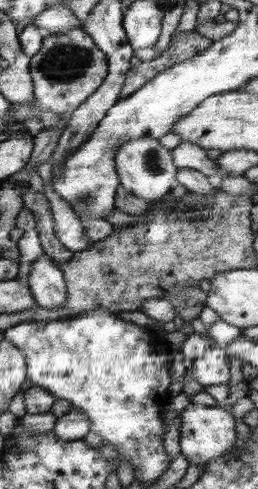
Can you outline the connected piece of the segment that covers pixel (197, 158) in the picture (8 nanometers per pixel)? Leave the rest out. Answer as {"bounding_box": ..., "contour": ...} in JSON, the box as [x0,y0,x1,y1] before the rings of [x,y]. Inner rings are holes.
{"bounding_box":[170,142,228,179],"contour":[[[180,142],[173,150],[170,150],[170,153],[178,169],[191,168],[207,177],[219,176],[221,179],[227,177],[228,174],[225,171],[216,169],[216,164],[207,157],[205,151],[191,142]]]}

